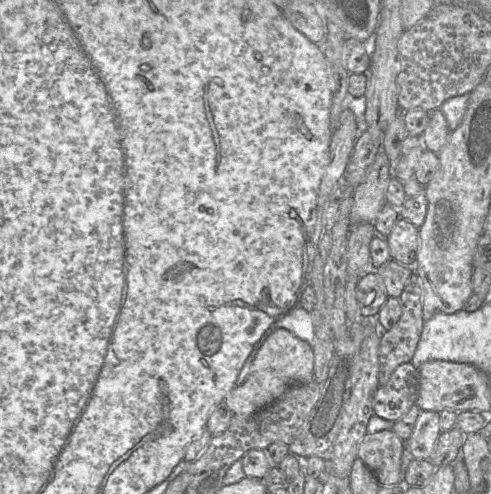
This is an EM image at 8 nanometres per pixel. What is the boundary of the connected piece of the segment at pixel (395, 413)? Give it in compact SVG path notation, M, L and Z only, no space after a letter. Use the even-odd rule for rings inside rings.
M412 362L400 364L388 382L379 386L373 399L373 412L378 417L397 421L415 405L418 396L418 370Z

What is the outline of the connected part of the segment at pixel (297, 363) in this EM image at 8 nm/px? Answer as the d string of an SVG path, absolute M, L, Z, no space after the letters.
M286 329L271 330L259 348L250 372L240 386L235 386L224 402L238 416L249 416L280 398L291 386L314 380L314 354L311 345Z

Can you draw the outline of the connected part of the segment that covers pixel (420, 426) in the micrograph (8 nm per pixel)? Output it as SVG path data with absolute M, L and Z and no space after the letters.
M422 410L410 438L404 443L414 458L430 460L440 433L440 414Z

